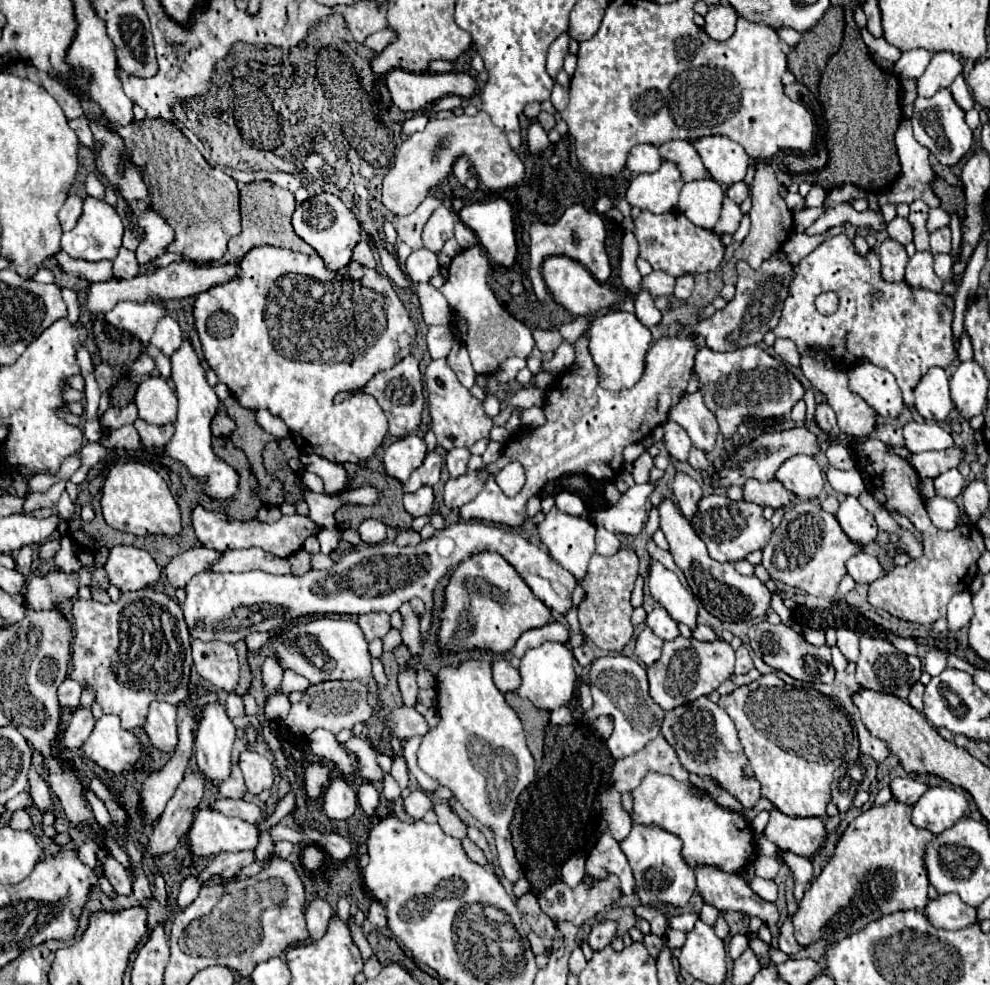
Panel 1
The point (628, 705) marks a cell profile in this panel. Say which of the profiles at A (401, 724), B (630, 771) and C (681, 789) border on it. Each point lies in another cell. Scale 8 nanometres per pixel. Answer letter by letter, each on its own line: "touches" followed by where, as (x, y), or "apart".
A: apart
B: touches (640, 750)
C: apart

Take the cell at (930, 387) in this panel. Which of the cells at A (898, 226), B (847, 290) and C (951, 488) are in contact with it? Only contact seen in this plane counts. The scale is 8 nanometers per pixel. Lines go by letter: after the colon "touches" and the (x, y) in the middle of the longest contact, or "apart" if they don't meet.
A: apart
B: touches (920, 379)
C: apart

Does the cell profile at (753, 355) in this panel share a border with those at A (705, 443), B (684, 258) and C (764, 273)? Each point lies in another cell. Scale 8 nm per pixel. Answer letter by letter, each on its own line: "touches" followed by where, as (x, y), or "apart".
A: touches (710, 410)
B: apart
C: touches (729, 351)

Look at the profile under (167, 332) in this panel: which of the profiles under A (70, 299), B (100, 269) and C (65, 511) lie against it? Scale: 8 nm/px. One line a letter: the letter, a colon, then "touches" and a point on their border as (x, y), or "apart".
A: apart
B: apart
C: apart

